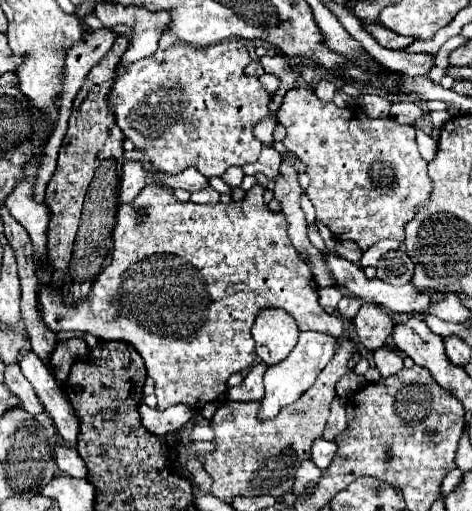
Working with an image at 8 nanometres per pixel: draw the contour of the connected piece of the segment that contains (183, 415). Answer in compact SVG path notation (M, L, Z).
M144 402L138 404L138 412L142 418L142 426L158 438L168 438L172 432L190 422L196 414L194 410L188 410L188 406L172 406L172 412L156 412Z

